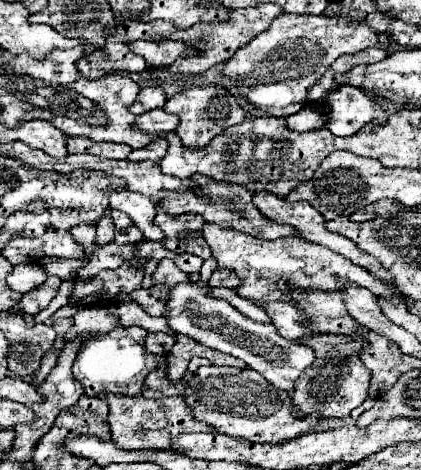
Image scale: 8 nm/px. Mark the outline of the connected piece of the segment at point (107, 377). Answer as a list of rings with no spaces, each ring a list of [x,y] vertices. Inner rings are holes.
[[[139,326],[115,328],[109,334],[101,334],[81,344],[77,360],[73,364],[75,378],[83,384],[87,396],[101,394],[125,394],[137,396],[145,386],[145,378],[155,370],[167,368],[167,356],[157,356],[145,352],[145,330]]]

